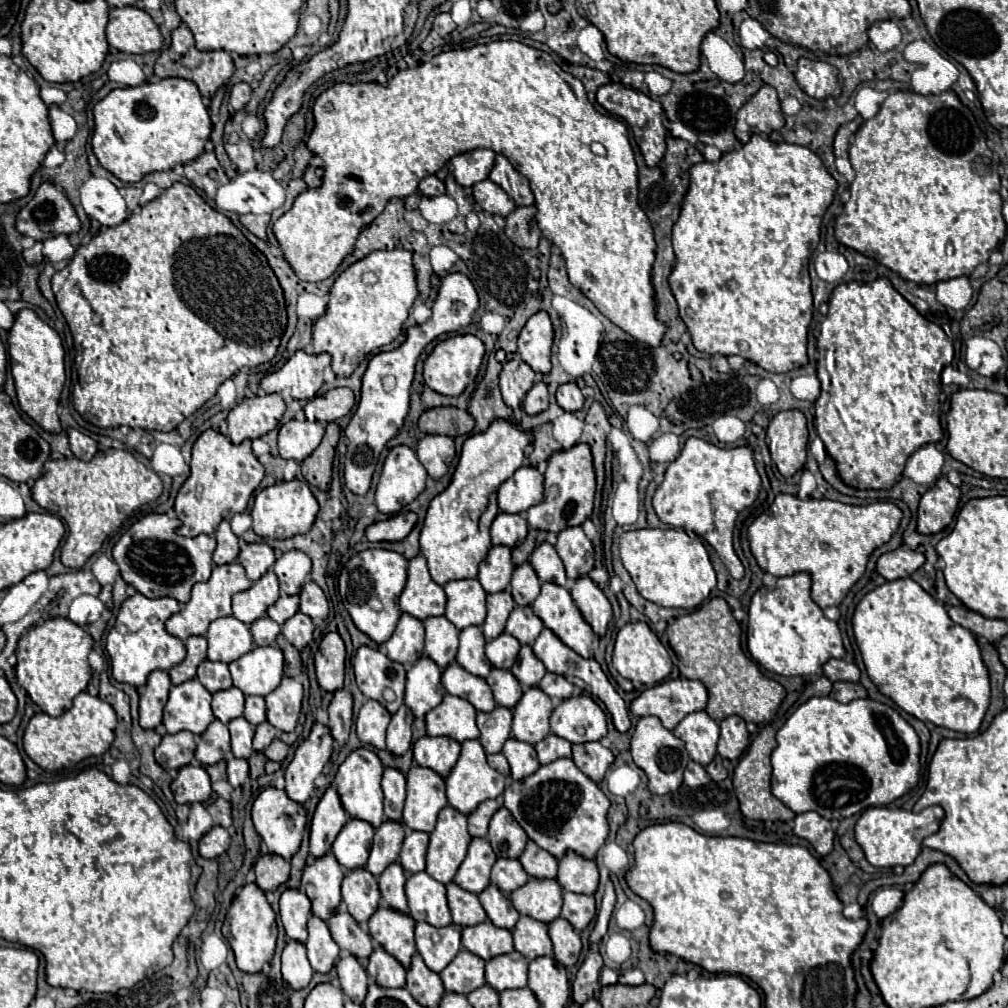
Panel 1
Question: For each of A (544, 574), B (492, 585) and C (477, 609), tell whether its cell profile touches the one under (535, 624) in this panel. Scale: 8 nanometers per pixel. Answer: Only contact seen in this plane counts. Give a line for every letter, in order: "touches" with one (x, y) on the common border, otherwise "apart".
A: apart
B: apart
C: apart

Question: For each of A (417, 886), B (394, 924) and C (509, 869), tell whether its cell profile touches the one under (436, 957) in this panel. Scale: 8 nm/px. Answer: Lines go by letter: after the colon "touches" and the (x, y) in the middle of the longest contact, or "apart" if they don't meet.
A: touches (433, 925)
B: touches (414, 937)
C: apart

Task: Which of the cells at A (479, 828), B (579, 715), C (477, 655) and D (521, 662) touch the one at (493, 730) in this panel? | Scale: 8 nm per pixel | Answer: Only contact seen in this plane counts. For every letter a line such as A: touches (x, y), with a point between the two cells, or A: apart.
A: apart
B: apart
C: apart
D: apart

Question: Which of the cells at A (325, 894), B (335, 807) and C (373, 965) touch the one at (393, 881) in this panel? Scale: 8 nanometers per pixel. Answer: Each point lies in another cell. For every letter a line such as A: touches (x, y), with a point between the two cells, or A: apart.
A: apart
B: apart
C: apart

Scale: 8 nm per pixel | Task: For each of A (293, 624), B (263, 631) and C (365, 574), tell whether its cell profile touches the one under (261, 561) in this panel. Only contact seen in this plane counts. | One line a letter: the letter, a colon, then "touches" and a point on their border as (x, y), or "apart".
A: apart
B: apart
C: apart

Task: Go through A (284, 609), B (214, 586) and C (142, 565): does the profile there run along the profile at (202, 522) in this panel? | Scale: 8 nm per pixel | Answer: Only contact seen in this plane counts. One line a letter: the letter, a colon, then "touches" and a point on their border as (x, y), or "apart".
A: apart
B: apart
C: touches (188, 536)

